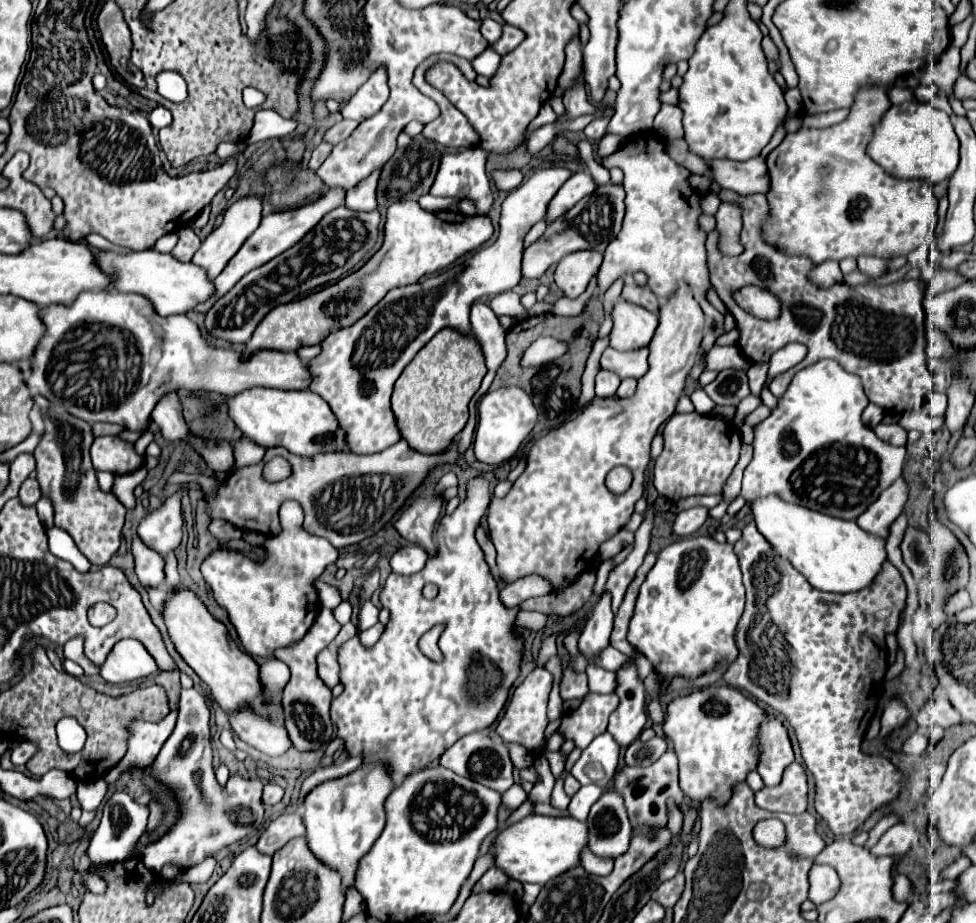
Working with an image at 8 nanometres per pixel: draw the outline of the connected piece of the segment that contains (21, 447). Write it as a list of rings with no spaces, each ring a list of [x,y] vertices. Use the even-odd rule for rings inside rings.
[[[33,432],[25,442],[21,442],[21,444],[15,446],[15,452],[17,452],[17,454],[21,454],[21,452],[29,452],[29,454],[33,454],[35,448],[39,446],[39,442],[41,442],[41,436],[43,436],[43,432]]]

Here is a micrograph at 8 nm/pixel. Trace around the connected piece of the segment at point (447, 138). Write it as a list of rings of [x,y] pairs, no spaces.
[[[421,66],[415,70],[413,74],[413,84],[429,98],[433,98],[439,108],[441,108],[441,116],[433,122],[429,122],[425,128],[423,128],[423,136],[427,136],[429,140],[433,142],[439,142],[443,146],[449,146],[449,148],[473,148],[473,146],[479,146],[479,134],[475,132],[475,128],[469,124],[469,120],[449,102],[445,100],[445,96],[431,88],[423,74],[425,74],[427,66]]]

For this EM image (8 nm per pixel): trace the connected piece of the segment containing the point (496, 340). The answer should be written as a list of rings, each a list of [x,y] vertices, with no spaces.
[[[479,300],[471,306],[471,334],[479,340],[489,370],[497,370],[505,356],[505,330],[491,308]]]

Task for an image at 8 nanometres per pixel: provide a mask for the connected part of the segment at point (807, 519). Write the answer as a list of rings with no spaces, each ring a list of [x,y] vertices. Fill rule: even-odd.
[[[777,496],[755,500],[753,516],[759,532],[763,532],[773,548],[817,590],[835,594],[859,592],[877,578],[887,562],[887,540],[859,528],[855,520],[841,520],[821,512],[811,512],[809,508],[787,504]]]

